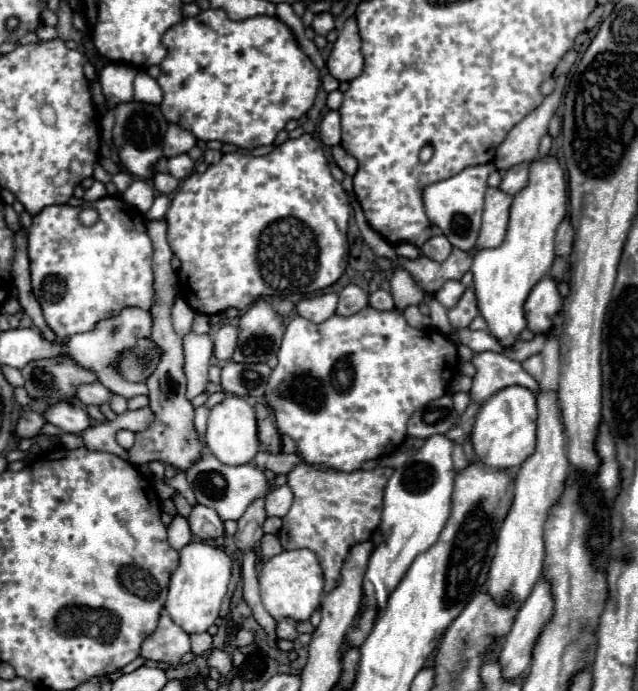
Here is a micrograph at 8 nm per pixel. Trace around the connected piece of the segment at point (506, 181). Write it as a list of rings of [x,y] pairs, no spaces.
[[[519,163],[515,167],[511,167],[509,171],[503,173],[503,181],[499,185],[499,189],[507,195],[515,195],[519,193],[525,185],[527,185],[527,169],[529,169],[529,163]]]

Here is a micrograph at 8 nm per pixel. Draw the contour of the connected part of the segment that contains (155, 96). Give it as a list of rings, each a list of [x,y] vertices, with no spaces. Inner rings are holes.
[[[139,71],[135,77],[135,101],[147,101],[151,105],[161,105],[163,93],[157,87],[157,81],[153,77],[149,77],[145,71]]]

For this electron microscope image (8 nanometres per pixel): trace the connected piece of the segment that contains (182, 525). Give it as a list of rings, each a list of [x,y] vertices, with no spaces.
[[[175,515],[175,517],[173,517],[167,533],[169,533],[169,545],[171,545],[175,551],[181,551],[181,549],[183,549],[185,545],[189,545],[191,539],[193,539],[187,519],[181,517],[181,515]]]

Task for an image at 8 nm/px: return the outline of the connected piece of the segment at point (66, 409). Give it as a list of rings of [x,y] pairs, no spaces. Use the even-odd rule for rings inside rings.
[[[57,403],[51,409],[47,409],[43,413],[43,417],[49,423],[57,425],[61,431],[73,433],[73,435],[81,435],[83,431],[87,431],[91,427],[91,419],[89,419],[87,411],[73,403]]]

